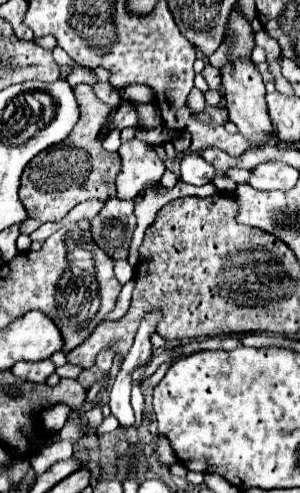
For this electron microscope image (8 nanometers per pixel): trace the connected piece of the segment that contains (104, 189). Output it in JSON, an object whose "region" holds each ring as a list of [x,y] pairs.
{"region":[[[77,84],[75,94],[81,108],[81,118],[77,126],[71,130],[69,138],[63,142],[51,146],[49,150],[43,150],[37,154],[29,166],[25,166],[19,186],[19,200],[27,210],[27,218],[21,222],[21,234],[31,234],[45,222],[61,220],[73,206],[85,202],[85,200],[109,200],[115,196],[115,176],[119,170],[119,154],[107,152],[101,146],[99,130],[105,122],[111,108],[103,104],[91,86]]]}

